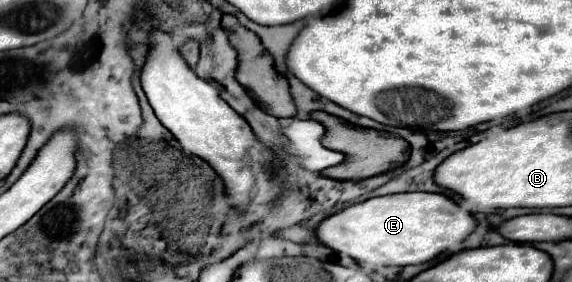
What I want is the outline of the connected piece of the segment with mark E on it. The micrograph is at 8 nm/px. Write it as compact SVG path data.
M408 192L368 198L352 204L328 218L316 228L320 244L334 252L348 254L356 262L378 266L408 266L434 260L442 252L462 250L462 240L474 232L476 220L470 212L442 194Z

